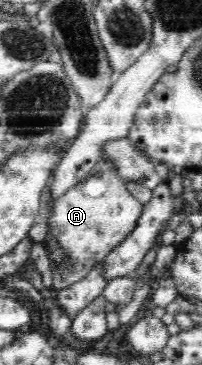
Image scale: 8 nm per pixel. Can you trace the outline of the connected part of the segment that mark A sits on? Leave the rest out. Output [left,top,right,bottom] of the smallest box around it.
[50,164,143,291]

